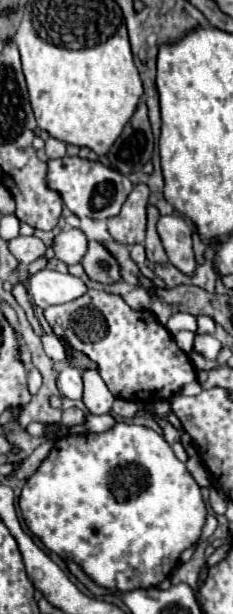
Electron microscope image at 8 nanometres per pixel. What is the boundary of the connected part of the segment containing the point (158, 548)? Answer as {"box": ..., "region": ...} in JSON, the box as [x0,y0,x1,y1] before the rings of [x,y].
{"box":[19,421,207,591],"region":[[[119,421],[105,433],[79,433],[57,439],[37,473],[19,495],[21,517],[29,531],[61,559],[73,559],[101,587],[133,591],[157,587],[179,563],[179,555],[197,543],[207,507],[201,489],[175,457],[167,441],[149,427]]]}

